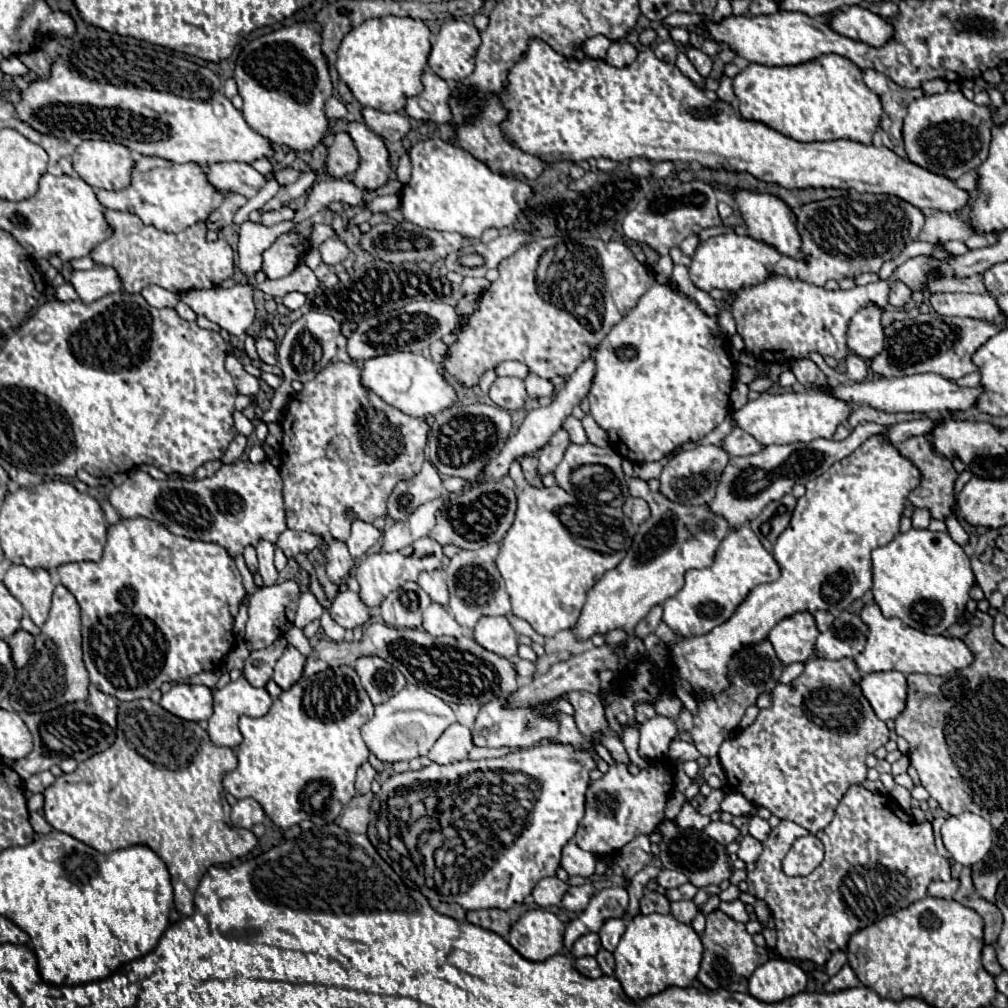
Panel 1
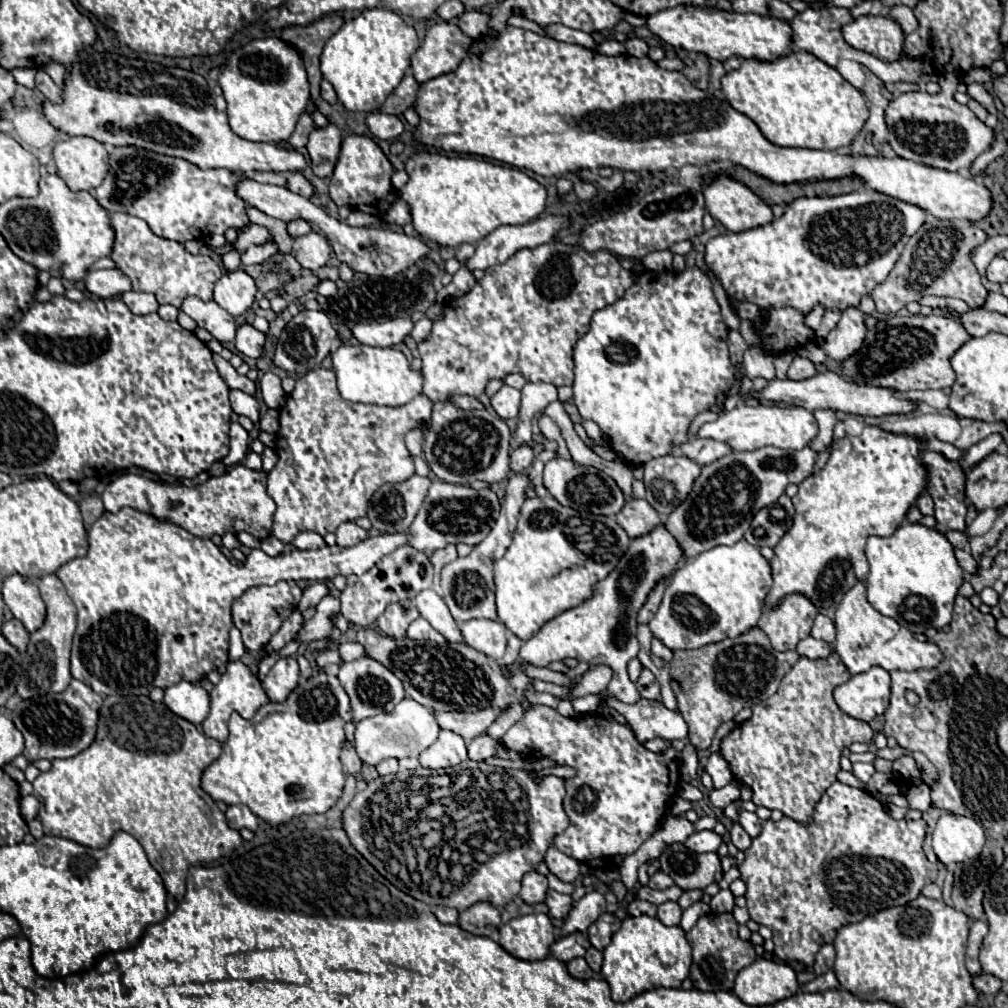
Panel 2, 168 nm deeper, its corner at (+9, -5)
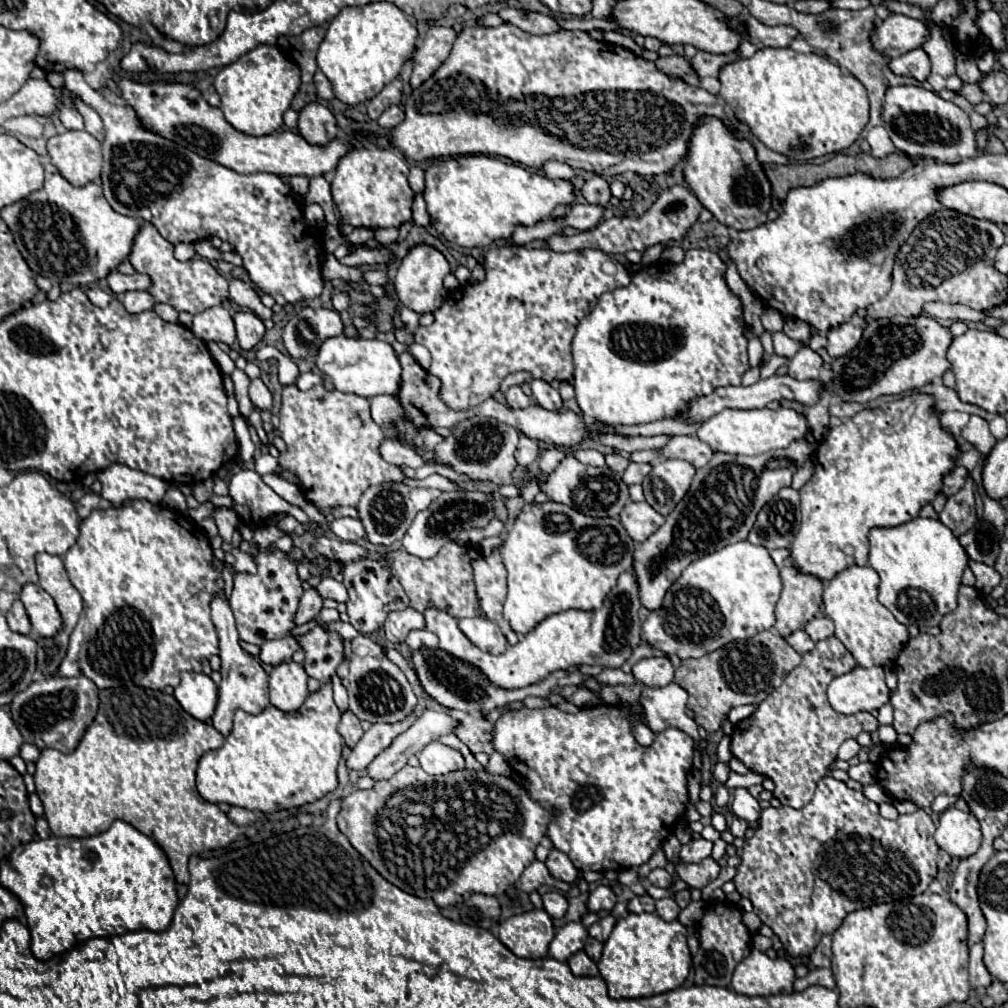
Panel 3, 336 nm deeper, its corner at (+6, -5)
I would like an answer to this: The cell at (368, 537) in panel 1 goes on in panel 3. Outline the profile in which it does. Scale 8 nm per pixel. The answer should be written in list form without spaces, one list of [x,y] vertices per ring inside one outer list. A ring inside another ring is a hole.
[[[337,518],[331,522],[331,532],[347,542],[357,542],[365,538],[365,528],[357,518]]]

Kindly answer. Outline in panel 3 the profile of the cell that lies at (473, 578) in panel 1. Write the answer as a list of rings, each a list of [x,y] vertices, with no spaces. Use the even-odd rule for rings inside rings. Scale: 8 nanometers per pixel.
[[[493,550],[493,554],[487,558],[475,560],[473,570],[481,610],[489,620],[495,620],[503,610],[507,594],[507,572],[501,562],[499,550]]]

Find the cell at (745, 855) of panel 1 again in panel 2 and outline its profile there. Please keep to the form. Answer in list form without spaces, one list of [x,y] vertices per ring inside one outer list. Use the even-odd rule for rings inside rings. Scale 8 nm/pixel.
[[[734,824],[732,826],[732,830],[730,830],[730,838],[732,838],[732,844],[740,850],[740,852],[746,852],[748,848],[750,848],[750,836],[742,830],[742,826],[740,824]]]

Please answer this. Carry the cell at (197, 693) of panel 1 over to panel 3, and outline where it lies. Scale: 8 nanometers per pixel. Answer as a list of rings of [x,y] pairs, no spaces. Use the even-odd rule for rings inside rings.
[[[203,672],[181,674],[181,684],[175,688],[175,698],[197,720],[209,720],[217,706],[217,686]]]

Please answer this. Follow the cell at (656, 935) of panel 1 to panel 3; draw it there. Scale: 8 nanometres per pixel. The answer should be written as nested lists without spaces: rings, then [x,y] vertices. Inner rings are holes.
[[[627,914],[619,918],[609,940],[603,946],[603,956],[597,968],[607,982],[609,996],[621,998],[641,998],[655,996],[679,988],[691,966],[691,954],[687,948],[687,930],[681,922],[665,922],[657,914]]]

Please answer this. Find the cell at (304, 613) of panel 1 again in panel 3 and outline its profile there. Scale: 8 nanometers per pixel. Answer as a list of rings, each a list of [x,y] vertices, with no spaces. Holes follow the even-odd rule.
[[[325,576],[325,578],[321,580],[321,584],[317,586],[317,592],[319,592],[323,598],[333,598],[333,600],[337,600],[337,602],[347,602],[347,590],[345,590],[345,586],[343,586],[341,582],[329,578],[329,576]]]

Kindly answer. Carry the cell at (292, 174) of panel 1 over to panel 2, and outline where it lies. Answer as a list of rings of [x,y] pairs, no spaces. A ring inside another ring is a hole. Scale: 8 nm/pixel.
[[[294,172],[294,174],[290,174],[288,176],[288,180],[286,180],[286,188],[290,190],[290,192],[296,192],[296,194],[300,194],[300,196],[304,196],[304,198],[310,198],[312,196],[312,184],[300,174],[300,172]]]

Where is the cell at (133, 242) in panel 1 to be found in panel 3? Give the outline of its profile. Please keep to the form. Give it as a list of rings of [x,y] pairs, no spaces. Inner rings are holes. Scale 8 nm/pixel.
[[[145,222],[135,236],[133,250],[129,254],[129,262],[133,268],[141,274],[151,276],[153,286],[149,294],[155,298],[155,302],[171,304],[177,312],[189,312],[199,314],[211,306],[223,304],[223,300],[229,298],[229,282],[225,276],[221,276],[209,262],[205,260],[187,260],[179,262],[173,256],[173,244],[167,242],[153,224]]]

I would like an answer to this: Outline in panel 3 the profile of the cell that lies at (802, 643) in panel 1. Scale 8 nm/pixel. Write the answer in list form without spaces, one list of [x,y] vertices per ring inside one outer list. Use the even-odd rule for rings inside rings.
[[[785,566],[781,570],[783,592],[777,602],[777,624],[775,628],[785,638],[795,630],[801,630],[821,608],[821,590],[823,582],[813,576],[797,570],[797,566]]]

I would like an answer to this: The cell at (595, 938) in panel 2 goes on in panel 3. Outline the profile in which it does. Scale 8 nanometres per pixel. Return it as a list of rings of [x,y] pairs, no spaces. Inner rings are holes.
[[[605,916],[605,918],[601,918],[599,922],[595,922],[595,924],[589,928],[589,934],[591,934],[593,938],[597,938],[599,942],[605,942],[605,940],[609,938],[615,922],[617,922],[617,920],[615,920],[613,916]]]

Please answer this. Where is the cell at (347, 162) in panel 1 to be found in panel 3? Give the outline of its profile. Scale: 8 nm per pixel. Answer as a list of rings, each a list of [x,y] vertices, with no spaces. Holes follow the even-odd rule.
[[[311,102],[303,110],[299,110],[297,130],[307,142],[325,146],[337,136],[337,122],[325,106],[321,106],[319,102]]]

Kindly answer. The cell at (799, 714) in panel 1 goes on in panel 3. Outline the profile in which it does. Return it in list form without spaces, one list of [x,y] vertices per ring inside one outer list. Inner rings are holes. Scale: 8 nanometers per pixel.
[[[835,636],[819,640],[813,650],[803,654],[803,662],[785,676],[783,684],[775,688],[749,718],[735,724],[731,736],[733,756],[749,770],[771,778],[775,782],[773,796],[777,796],[783,806],[805,806],[813,798],[817,782],[829,772],[841,742],[857,738],[863,730],[875,732],[879,728],[877,718],[869,712],[845,716],[829,706],[829,682],[835,676],[851,672],[855,666],[855,658]]]

